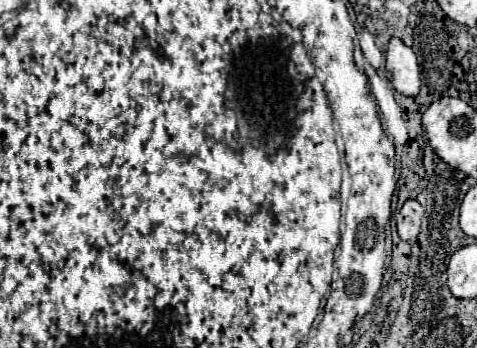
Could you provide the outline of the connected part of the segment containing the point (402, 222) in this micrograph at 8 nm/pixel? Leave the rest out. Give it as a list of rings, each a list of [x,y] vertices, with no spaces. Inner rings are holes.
[[[407,200],[399,212],[395,212],[397,232],[401,240],[413,240],[419,234],[419,226],[423,220],[423,206],[417,200]]]

